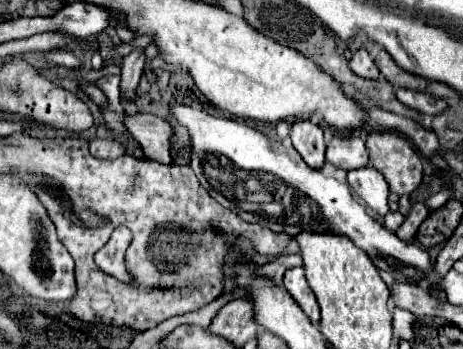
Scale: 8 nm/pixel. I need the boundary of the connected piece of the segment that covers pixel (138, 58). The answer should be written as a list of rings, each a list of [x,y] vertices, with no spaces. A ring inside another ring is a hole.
[[[134,48],[128,56],[122,58],[122,82],[120,82],[120,90],[122,96],[128,100],[134,100],[134,90],[140,82],[140,76],[144,74],[144,66],[146,66],[146,54],[144,48]]]

